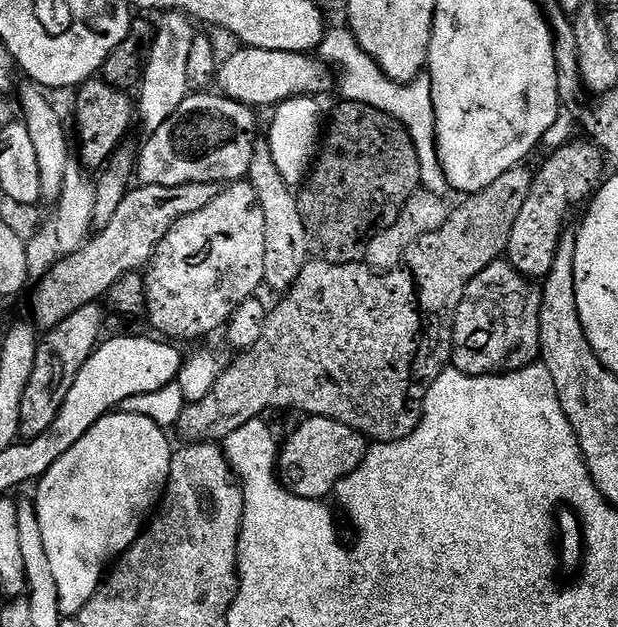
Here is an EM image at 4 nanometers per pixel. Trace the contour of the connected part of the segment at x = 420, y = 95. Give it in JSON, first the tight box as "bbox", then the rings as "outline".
{"bbox":[317,26,449,196],"outline":[[[346,26],[335,27],[332,31],[330,28],[319,42],[317,55],[324,64],[330,65],[337,72],[337,91],[339,87],[346,102],[373,105],[373,109],[381,109],[402,123],[403,128],[413,137],[417,149],[417,161],[421,161],[422,190],[446,196],[449,186],[443,167],[439,163],[439,145],[435,140],[435,106],[431,96],[430,78],[420,77],[414,79],[412,83],[394,83],[375,64],[373,56],[361,50],[354,33]]]}

